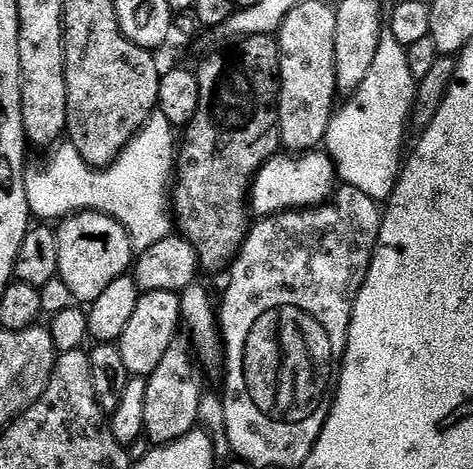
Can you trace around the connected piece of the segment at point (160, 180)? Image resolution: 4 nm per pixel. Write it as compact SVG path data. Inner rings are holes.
M154 133L145 134L144 144L129 143L110 164L98 169L71 159L52 160L25 178L24 200L38 219L56 222L78 212L101 212L117 220L140 246L151 244L164 232L164 208L166 212L166 197L170 192L168 160ZM147 156L148 164L140 168L140 160Z

